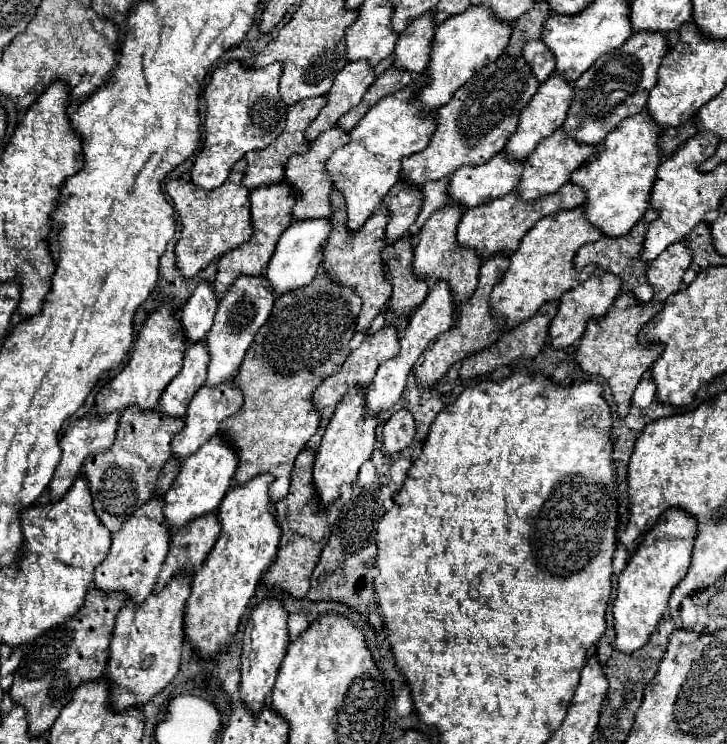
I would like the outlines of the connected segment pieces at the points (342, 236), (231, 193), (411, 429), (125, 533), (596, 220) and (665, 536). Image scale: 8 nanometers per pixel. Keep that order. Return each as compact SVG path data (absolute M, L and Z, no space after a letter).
M338 189L332 191L330 205L332 205L330 221L334 223L334 231L330 233L326 247L324 247L324 271L334 281L338 281L338 283L344 281L346 285L352 285L358 291L358 295L362 297L364 305L362 305L362 311L358 315L358 323L356 323L356 331L362 331L372 325L372 319L384 309L384 305L388 303L388 299L392 295L392 285L388 283L388 279L384 275L384 265L382 265L382 257L380 257L380 253L384 249L384 237L386 237L386 225L388 225L390 213L386 207L380 207L372 217L366 219L364 227L360 227L358 233L348 235L346 201Z
M240 159L224 185L218 189L202 189L192 181L172 179L166 183L166 191L174 201L174 207L182 221L182 235L176 243L176 261L182 277L190 279L198 271L202 271L210 261L222 257L226 251L246 243L254 233L252 217L250 217L250 191L242 187L242 177L246 171L246 159Z
M408 409L396 411L382 429L382 443L384 443L384 453L394 455L406 447L410 447L412 439L416 433L414 417L410 415Z
M152 495L142 507L138 507L138 511L134 511L126 525L122 525L122 529L112 535L112 547L108 555L94 571L96 587L104 593L126 591L126 595L136 601L146 599L146 595L152 593L156 585L160 565L168 553L168 543L170 531L164 519L164 497Z
M648 113L632 115L624 119L606 139L594 159L584 163L572 175L572 183L586 191L586 217L604 235L626 235L636 221L644 217L650 207L650 191L656 181L656 171L662 163L660 155L660 127Z
M672 507L664 511L658 523L644 535L628 565L618 577L618 593L614 599L614 627L616 627L616 647L624 653L634 653L638 647L646 645L658 621L668 609L668 599L672 589L688 573L690 555L696 539L698 523L696 517Z

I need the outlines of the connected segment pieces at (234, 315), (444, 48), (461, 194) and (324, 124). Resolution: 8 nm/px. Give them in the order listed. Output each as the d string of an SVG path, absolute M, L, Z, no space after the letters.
M242 275L224 293L224 297L220 299L216 317L214 317L214 325L212 325L210 333L206 335L206 345L210 351L206 385L224 383L238 373L238 367L242 365L242 359L244 359L250 343L254 341L256 331L262 327L262 323L266 323L266 319L272 311L274 291L270 291L270 289L272 289L270 281L264 275L258 275L258 277Z
M488 3L482 5L470 5L464 13L452 15L442 25L436 27L436 39L432 43L432 55L430 63L426 67L428 83L418 89L416 99L422 103L424 111L432 111L442 107L454 91L458 91L476 71L486 67L486 63L492 63L498 59L498 55L504 53L510 35L512 35L512 23L500 21Z
M504 151L494 155L494 159L490 159L488 163L482 163L482 165L476 165L476 167L460 167L452 175L452 183L450 183L450 189L448 189L450 201L462 205L464 209L470 209L470 207L488 203L490 199L498 199L498 197L510 193L518 185L518 179L522 175L522 167L524 167L524 161L516 163L514 159L508 159L504 155Z
M352 61L344 67L342 73L336 75L334 85L330 89L328 103L320 111L320 115L306 129L306 139L314 141L320 133L332 129L338 119L348 113L354 105L358 105L366 93L366 89L374 83L374 69L368 67L368 61Z

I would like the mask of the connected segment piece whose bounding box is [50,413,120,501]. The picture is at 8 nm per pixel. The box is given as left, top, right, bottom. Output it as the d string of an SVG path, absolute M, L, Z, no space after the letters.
M118 413L106 415L106 417L86 415L86 417L80 417L80 419L76 419L76 421L72 421L72 423L68 425L64 437L60 439L62 461L58 463L58 467L56 467L56 471L54 471L54 477L52 477L52 483L50 483L50 499L52 499L52 501L58 501L58 499L72 487L72 483L74 483L76 477L80 475L80 469L82 469L84 459L86 459L90 453L104 451L104 449L108 449L108 447L114 443L116 429L118 429L118 419L120 419Z

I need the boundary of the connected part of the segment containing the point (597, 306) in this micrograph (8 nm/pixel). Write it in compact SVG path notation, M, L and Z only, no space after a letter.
M594 269L590 279L586 279L582 285L574 287L572 291L566 291L560 299L558 313L556 313L556 317L552 319L552 325L550 325L552 345L558 347L558 349L566 349L566 347L574 345L584 335L586 323L594 317L602 317L610 309L610 305L614 303L620 287L622 287L622 279L618 275L612 275L608 271L602 271L602 269Z

